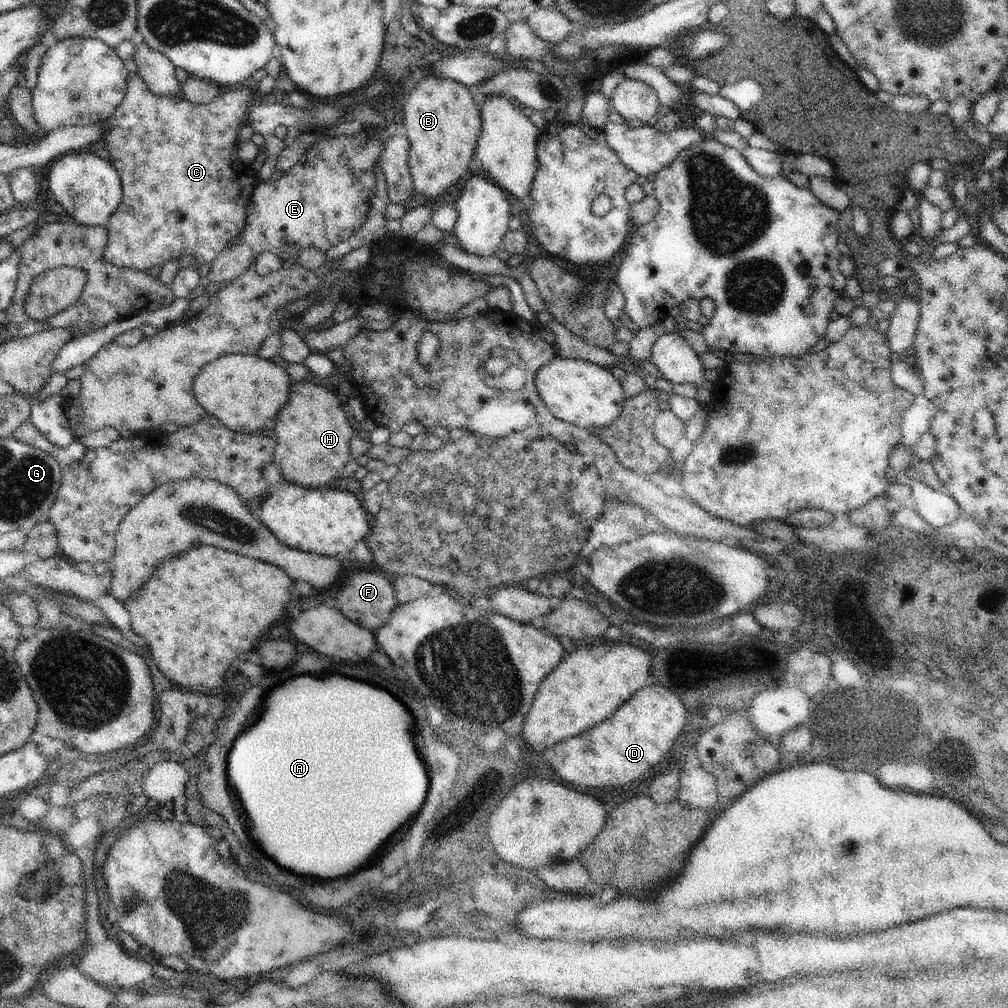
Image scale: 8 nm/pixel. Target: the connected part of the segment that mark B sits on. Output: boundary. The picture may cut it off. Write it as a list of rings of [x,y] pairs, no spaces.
[[[426,73],[420,82],[412,88],[404,102],[404,126],[410,141],[409,165],[413,178],[414,193],[426,198],[443,195],[447,188],[456,184],[460,178],[468,178],[468,163],[474,156],[479,136],[481,135],[481,106],[474,100],[471,89],[451,78],[444,78],[434,73]]]

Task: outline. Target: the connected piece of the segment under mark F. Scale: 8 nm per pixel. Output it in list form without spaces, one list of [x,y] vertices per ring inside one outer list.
[[[377,569],[353,572],[337,592],[336,602],[338,610],[348,620],[372,632],[390,616],[391,610],[398,604],[392,579],[378,572]]]

